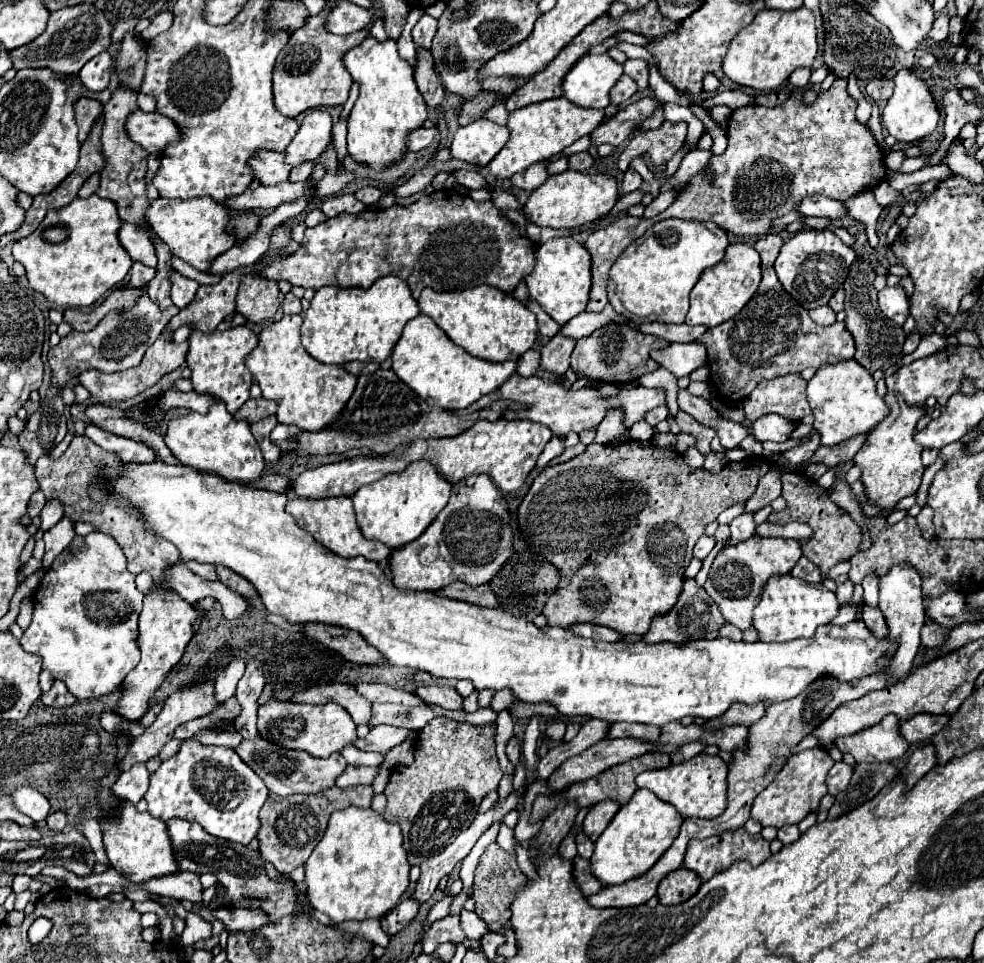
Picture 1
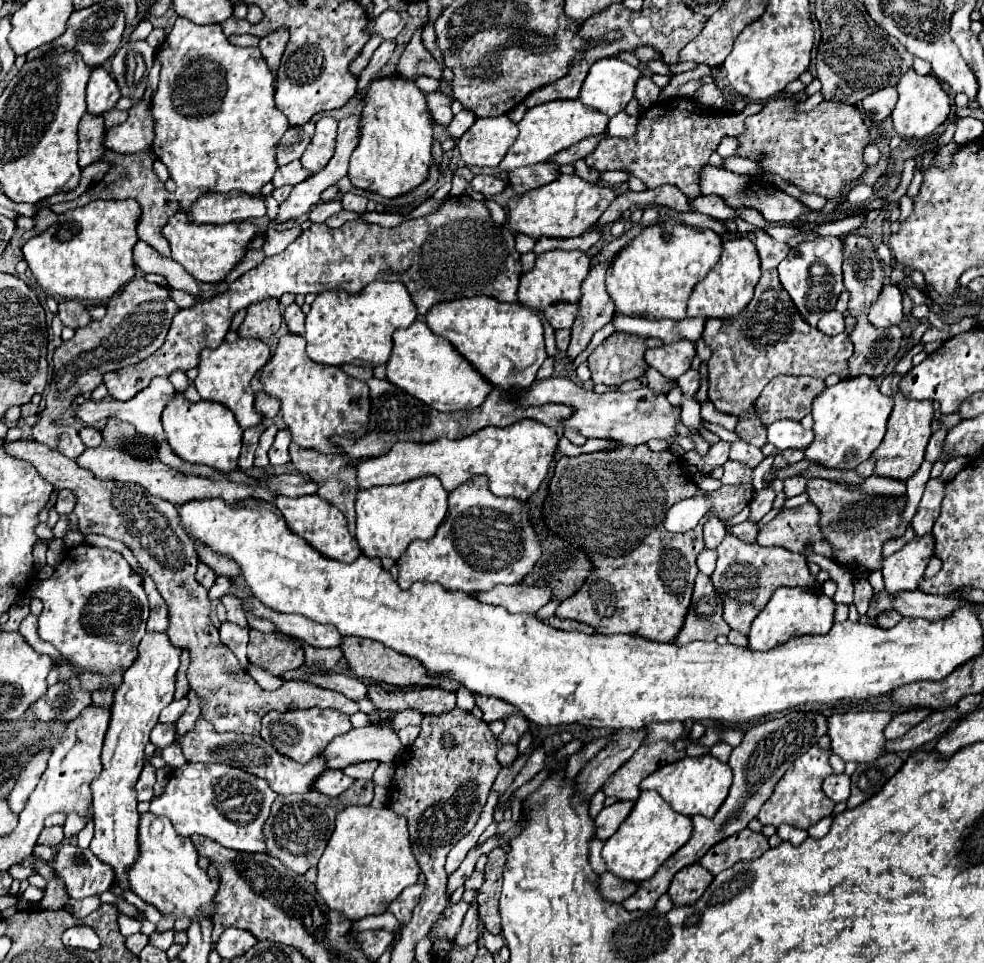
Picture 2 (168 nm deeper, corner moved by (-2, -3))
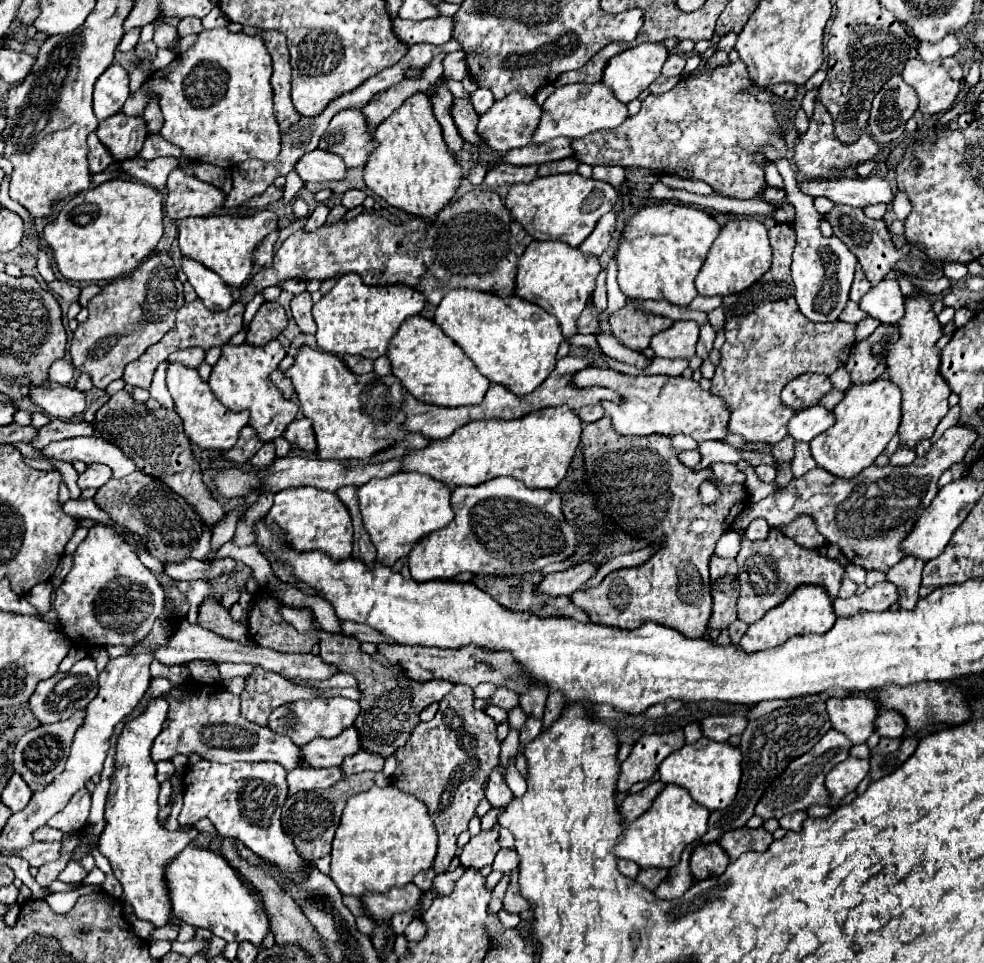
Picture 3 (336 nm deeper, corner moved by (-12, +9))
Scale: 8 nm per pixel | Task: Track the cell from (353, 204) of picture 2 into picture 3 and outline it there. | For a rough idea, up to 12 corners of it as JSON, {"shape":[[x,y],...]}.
{"shape":[[362,190],[344,192],[342,204],[346,208],[360,206],[366,198]]}

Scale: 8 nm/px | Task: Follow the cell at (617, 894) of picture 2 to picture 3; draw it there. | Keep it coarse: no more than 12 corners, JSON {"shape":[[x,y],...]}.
{"shape":[[640,870],[636,882],[648,890],[660,884],[668,870]]}

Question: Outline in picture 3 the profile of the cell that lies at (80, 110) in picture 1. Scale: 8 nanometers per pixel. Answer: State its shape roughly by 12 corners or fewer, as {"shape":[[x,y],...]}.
{"shape":[[96,132],[88,136],[90,172],[102,172],[112,164],[108,148]]}

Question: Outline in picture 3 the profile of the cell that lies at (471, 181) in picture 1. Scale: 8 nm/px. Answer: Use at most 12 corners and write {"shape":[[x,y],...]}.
{"shape":[[498,164],[488,170],[484,184],[504,184],[530,182],[536,166]]}

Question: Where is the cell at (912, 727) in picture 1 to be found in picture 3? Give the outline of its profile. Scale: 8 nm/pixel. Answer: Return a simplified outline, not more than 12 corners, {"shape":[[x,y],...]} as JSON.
{"shape":[[884,710],[876,718],[876,732],[886,738],[900,738],[906,720],[898,712]]}

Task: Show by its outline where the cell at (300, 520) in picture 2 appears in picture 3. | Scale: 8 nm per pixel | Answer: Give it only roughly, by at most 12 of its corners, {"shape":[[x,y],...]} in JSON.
{"shape":[[276,492],[266,520],[298,550],[352,554],[352,518],[334,492]]}

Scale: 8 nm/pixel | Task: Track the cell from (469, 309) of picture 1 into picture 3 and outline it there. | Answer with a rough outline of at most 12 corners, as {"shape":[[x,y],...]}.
{"shape":[[458,288],[434,322],[514,394],[540,386],[564,340],[518,296]]}

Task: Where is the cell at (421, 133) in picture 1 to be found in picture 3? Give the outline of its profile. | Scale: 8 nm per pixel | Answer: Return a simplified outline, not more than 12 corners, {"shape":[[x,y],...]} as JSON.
{"shape":[[478,88],[472,92],[472,102],[476,114],[482,116],[492,108],[492,92]]}

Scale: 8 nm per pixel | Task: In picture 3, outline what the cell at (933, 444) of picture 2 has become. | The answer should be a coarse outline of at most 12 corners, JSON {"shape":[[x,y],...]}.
{"shape":[[960,408],[950,412],[938,424],[930,442],[936,442],[950,426],[960,420]]}

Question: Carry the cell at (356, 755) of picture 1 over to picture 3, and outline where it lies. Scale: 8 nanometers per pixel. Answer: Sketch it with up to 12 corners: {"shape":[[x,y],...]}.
{"shape":[[362,750],[340,768],[350,776],[380,772],[384,756]]}

